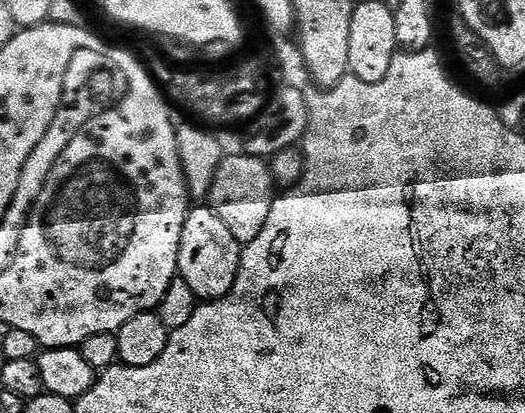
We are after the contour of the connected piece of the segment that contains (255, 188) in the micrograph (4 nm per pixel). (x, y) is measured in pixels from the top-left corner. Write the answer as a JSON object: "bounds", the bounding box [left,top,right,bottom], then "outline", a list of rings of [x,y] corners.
{"bounds":[207,153,275,240],"outline":[[[240,153],[226,154],[225,160],[215,173],[215,181],[207,199],[214,211],[217,211],[223,221],[227,221],[238,240],[254,239],[267,225],[271,217],[273,200],[275,198],[275,175],[270,164],[264,158]]]}

